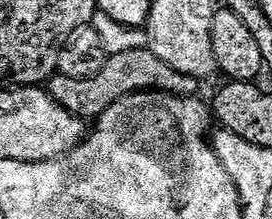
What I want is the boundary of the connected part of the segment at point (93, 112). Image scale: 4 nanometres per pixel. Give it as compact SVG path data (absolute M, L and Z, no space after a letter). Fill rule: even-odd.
M146 48L144 50L132 50L131 52L108 55L103 68L99 68L99 72L95 72L95 76L90 78L72 78L71 76L56 73L47 83L47 92L58 104L63 108L67 108L67 112L71 112L74 118L95 120L103 111L111 108L111 104L115 104L115 100L123 100L123 96L128 94L138 94L144 90L157 90L161 94L193 96L198 93L197 86L199 86L198 79L187 76L183 72L175 72L175 68L171 68L171 64L163 64L163 60L159 60L159 56L155 56Z

